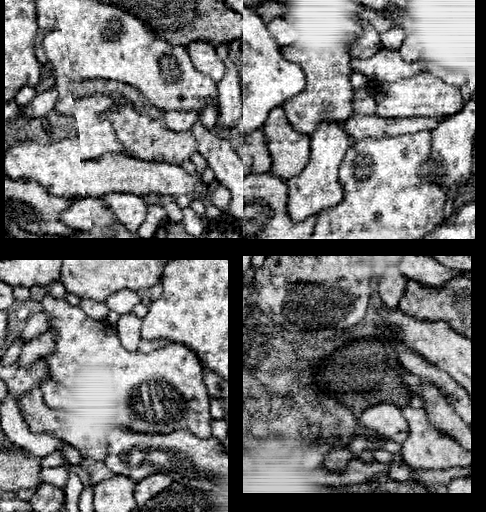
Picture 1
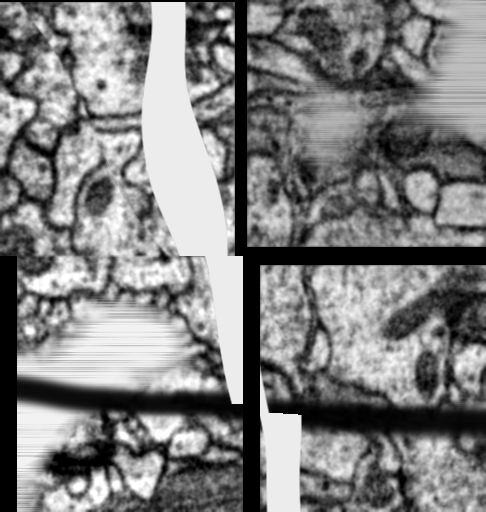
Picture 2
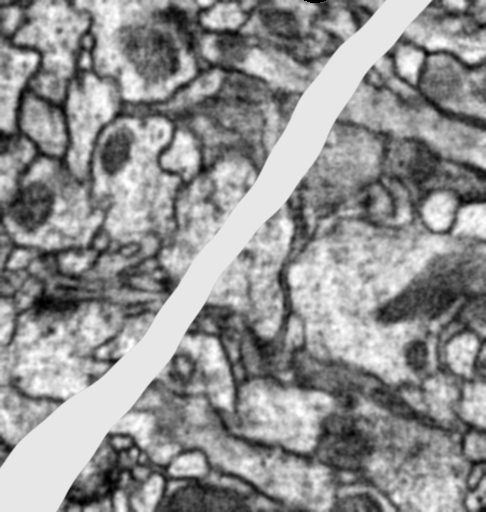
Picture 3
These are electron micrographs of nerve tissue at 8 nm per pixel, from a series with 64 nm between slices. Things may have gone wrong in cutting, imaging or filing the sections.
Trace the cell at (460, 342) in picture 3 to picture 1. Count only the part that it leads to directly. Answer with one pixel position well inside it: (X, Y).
(203, 54)

